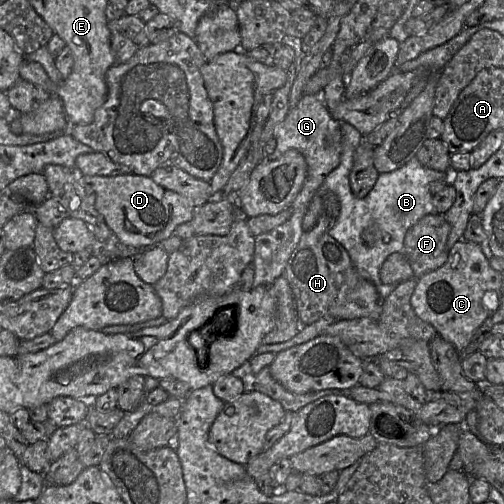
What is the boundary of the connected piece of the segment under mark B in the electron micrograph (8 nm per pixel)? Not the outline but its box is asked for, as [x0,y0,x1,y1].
[323,123,454,300]

